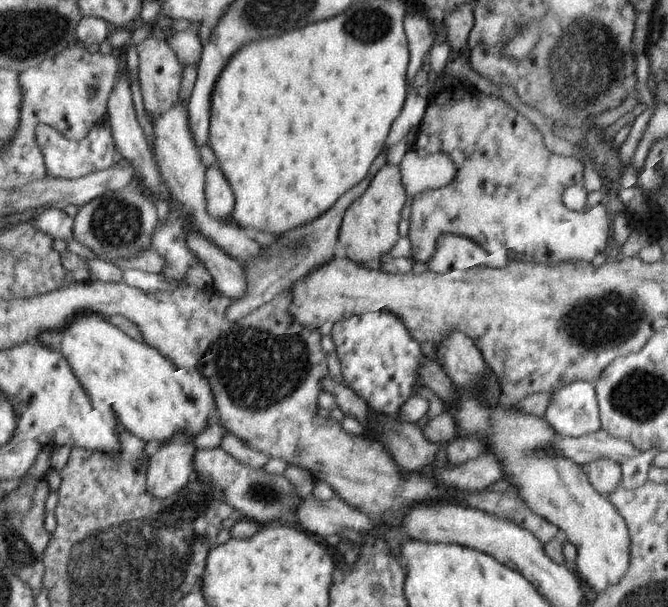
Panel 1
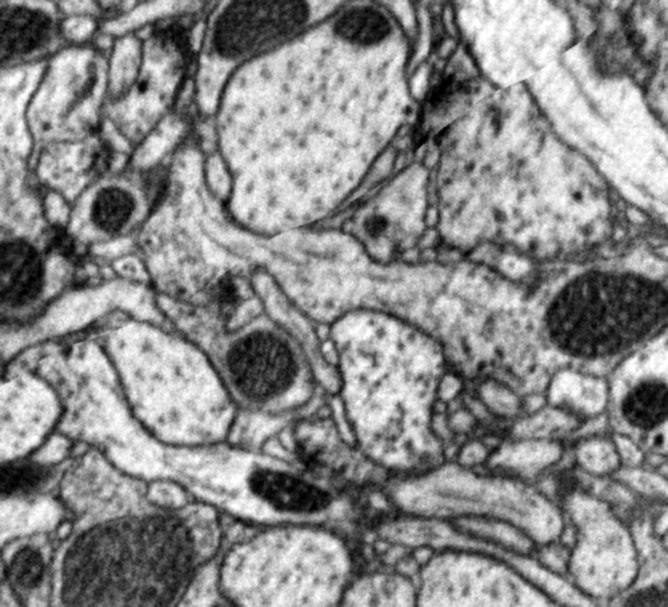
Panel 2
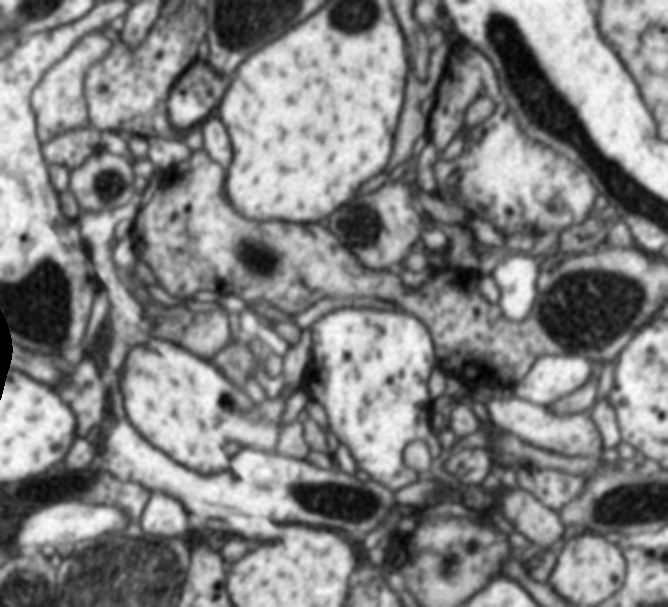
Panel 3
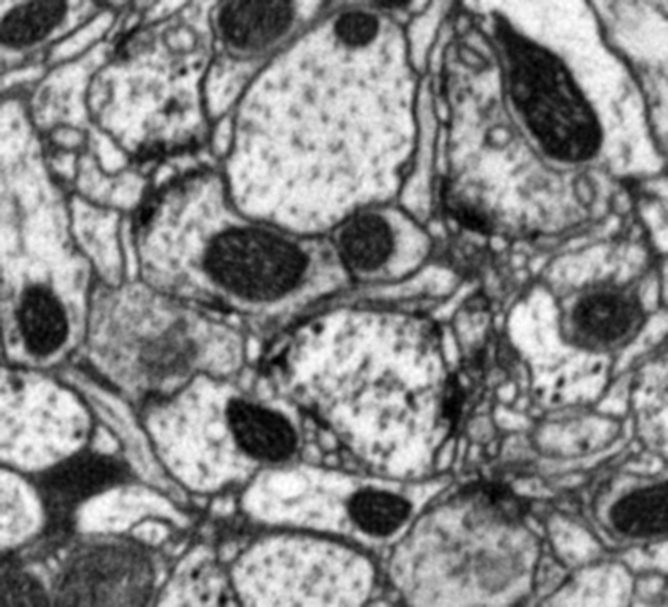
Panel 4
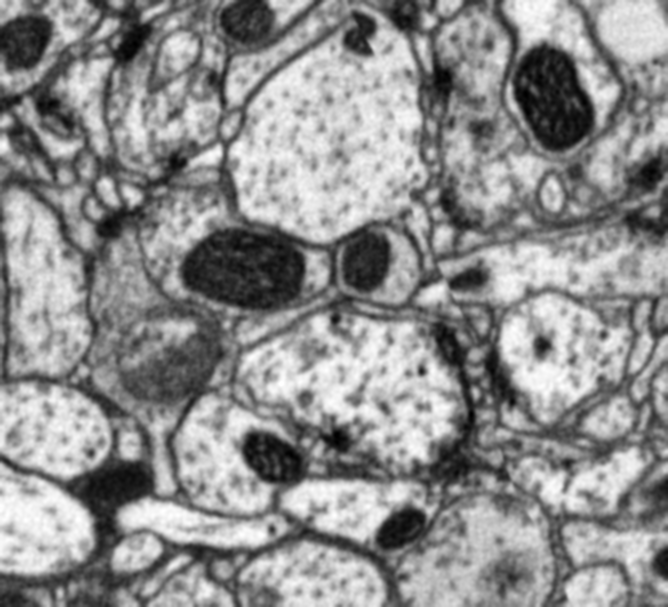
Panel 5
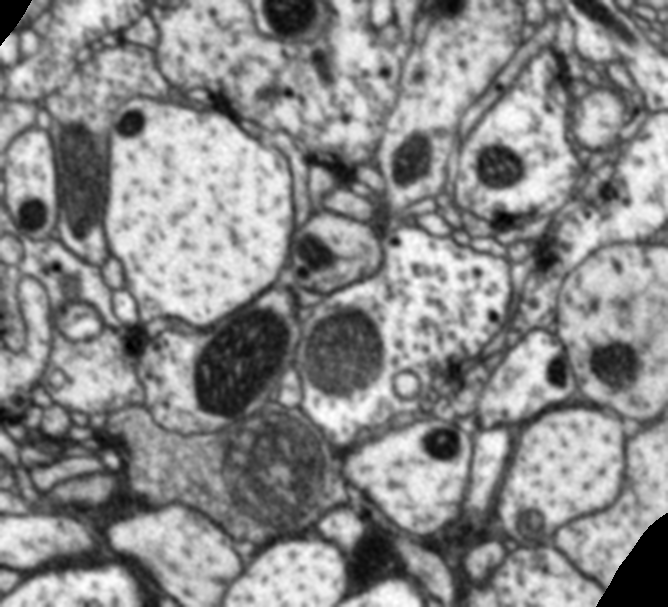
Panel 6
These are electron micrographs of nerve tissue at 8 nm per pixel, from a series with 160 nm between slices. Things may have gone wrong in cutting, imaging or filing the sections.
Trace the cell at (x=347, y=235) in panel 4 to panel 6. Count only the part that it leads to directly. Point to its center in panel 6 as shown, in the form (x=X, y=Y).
(x=330, y=250)

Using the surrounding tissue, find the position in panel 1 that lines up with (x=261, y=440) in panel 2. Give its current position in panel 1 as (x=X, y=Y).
(x=260, y=442)

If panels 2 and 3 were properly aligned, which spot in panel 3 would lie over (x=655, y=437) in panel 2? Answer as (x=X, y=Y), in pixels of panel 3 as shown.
(x=639, y=435)

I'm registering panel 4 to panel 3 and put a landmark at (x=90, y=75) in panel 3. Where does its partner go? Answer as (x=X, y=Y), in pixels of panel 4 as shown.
(x=96, y=83)

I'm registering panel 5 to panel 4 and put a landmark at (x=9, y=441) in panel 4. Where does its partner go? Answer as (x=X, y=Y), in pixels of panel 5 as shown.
(x=12, y=449)

